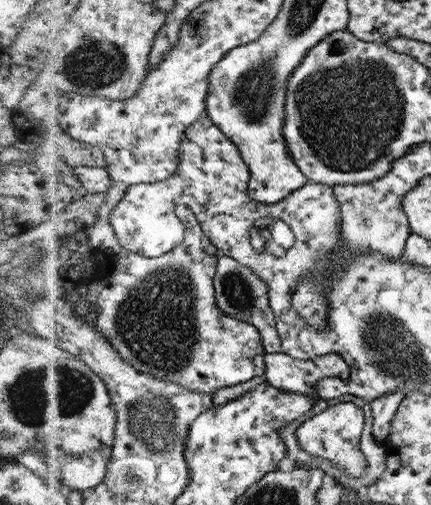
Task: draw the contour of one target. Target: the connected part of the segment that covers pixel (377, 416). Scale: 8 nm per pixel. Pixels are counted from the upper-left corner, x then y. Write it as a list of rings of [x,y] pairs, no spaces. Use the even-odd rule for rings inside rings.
[[[398,391],[369,402],[371,404],[371,413],[374,417],[374,426],[371,432],[374,434],[377,443],[383,445],[386,440],[392,419],[404,397],[405,394]]]

